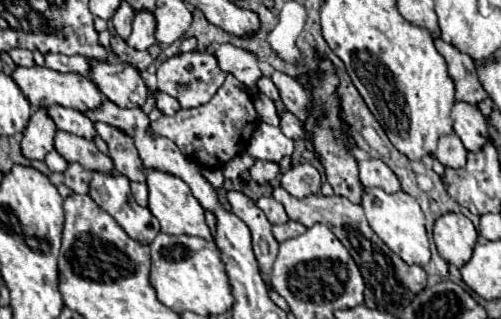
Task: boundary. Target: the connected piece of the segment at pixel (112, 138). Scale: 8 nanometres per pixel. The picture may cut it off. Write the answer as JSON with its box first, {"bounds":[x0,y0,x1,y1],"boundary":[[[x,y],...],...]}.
{"bounds":[95,122,147,182],"boundary":[[[95,122],[95,130],[97,134],[107,142],[109,146],[109,156],[115,162],[115,170],[123,176],[127,176],[129,180],[135,182],[145,182],[147,176],[143,176],[143,162],[139,158],[139,152],[131,140],[129,134],[125,134],[123,130],[105,124],[105,122]]]}

